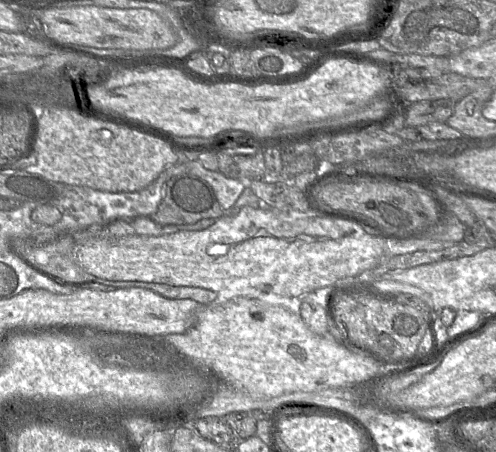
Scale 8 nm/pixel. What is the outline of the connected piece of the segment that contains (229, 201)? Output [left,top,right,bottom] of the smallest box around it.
[187,159,247,212]

